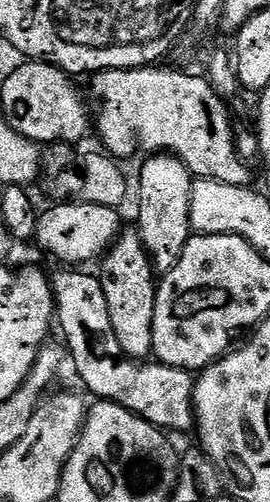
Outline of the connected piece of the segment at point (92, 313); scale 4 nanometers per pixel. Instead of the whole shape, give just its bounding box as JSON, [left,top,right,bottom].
[50,268,195,432]

